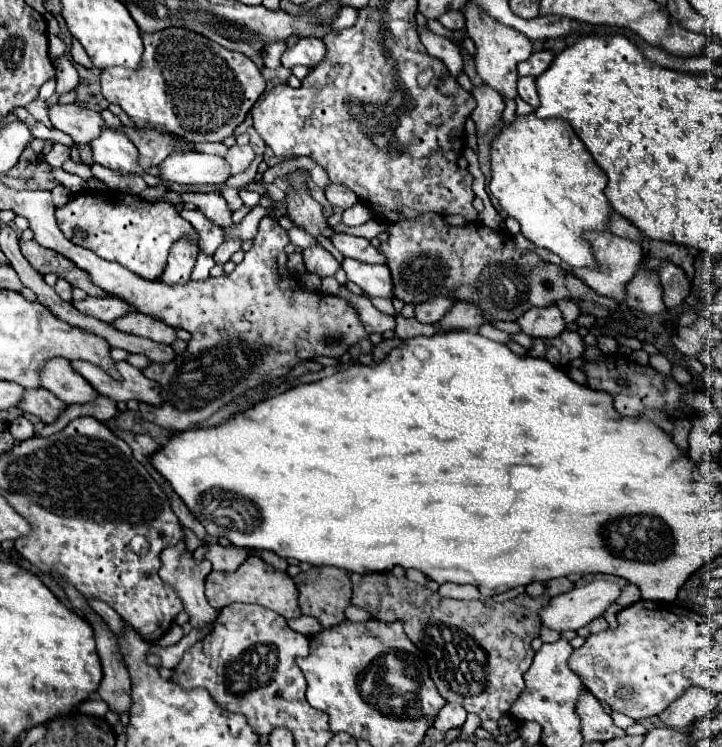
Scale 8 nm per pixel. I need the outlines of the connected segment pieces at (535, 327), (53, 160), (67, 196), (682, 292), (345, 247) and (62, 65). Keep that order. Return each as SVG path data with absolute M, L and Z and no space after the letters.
M556 304L546 306L546 308L530 308L518 320L518 324L522 332L526 332L532 338L556 338L566 328L562 312Z
M54 144L52 150L50 150L48 154L44 154L44 162L50 164L52 168L60 168L68 156L70 156L70 148L68 148L68 146Z
M59 185L55 187L52 191L52 196L53 196L53 202L56 207L62 207L65 204L67 204L71 198L72 195L70 192L64 188L63 186Z
M662 260L662 266L658 270L660 284L664 290L664 304L668 310L678 308L684 298L690 294L690 284L686 280L686 274L680 266L676 266L670 260Z
M334 234L332 238L334 248L348 258L354 258L358 262L370 262L370 264L384 264L386 256L382 256L366 238L350 236L350 234Z
M60 56L54 60L56 64L56 92L58 94L66 94L72 88L78 86L78 72L74 68L74 62L66 56Z

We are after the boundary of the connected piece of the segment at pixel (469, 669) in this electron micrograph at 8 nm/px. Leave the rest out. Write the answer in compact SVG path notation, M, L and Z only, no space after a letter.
M402 566L392 568L384 574L350 574L352 580L352 604L358 608L368 610L374 618L384 622L404 622L404 630L408 638L424 652L430 676L438 688L438 692L444 696L446 702L458 702L468 712L476 712L482 716L482 720L500 720L510 712L510 706L522 694L524 690L524 674L528 672L534 650L532 640L540 632L540 620L538 612L548 604L548 596L528 596L526 592L506 600L506 602L494 602L492 598L482 600L452 600L444 598L438 592L430 590L428 586L420 586L416 582L410 582L406 578L406 572Z

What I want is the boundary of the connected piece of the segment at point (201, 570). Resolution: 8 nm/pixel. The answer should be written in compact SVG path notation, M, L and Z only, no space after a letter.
M184 542L172 546L172 548L166 548L162 552L162 570L160 570L160 578L164 584L170 584L170 588L174 588L174 592L178 594L178 598L182 600L184 604L184 612L190 616L190 626L192 628L204 628L204 626L214 626L216 618L218 618L218 610L214 610L208 600L206 600L206 594L204 594L204 584L206 584L206 576L212 572L208 560L202 560L202 562L196 562L192 558L192 554L186 552L186 546Z

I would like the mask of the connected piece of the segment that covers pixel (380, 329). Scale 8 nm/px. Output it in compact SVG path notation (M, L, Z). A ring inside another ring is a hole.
M342 288L338 296L350 300L350 302L354 304L354 308L358 310L360 320L362 320L362 324L364 324L364 328L366 328L368 334L374 334L374 332L384 334L384 332L396 328L394 316L386 316L386 314L382 314L380 310L376 310L376 308L372 306L370 298L366 298L366 296L354 296L354 294L350 294L346 288Z

